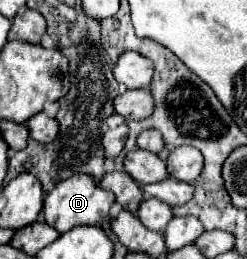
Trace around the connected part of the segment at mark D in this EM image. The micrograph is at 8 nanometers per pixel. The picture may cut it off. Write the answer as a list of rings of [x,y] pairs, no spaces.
[[[85,172],[75,174],[63,182],[59,182],[47,196],[45,196],[45,222],[57,228],[61,234],[71,230],[77,224],[99,224],[107,214],[111,204],[115,202],[115,196],[111,192],[99,188],[97,180],[93,176],[87,176]]]

